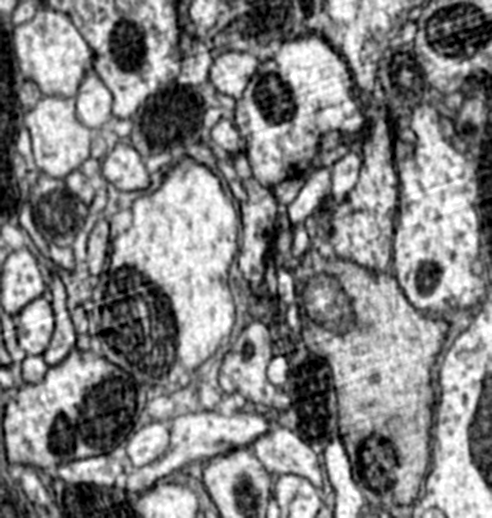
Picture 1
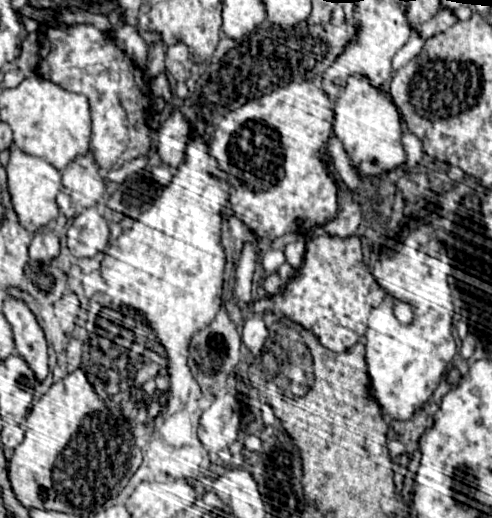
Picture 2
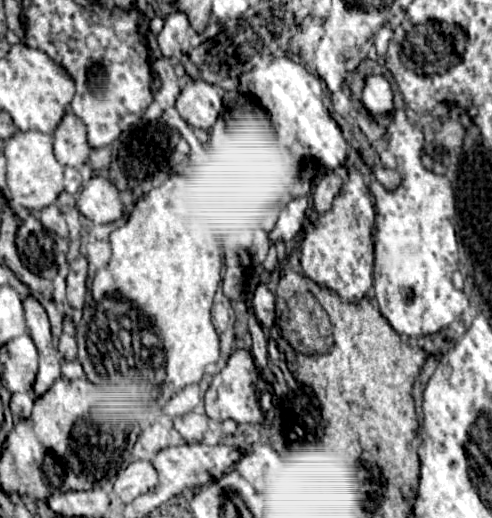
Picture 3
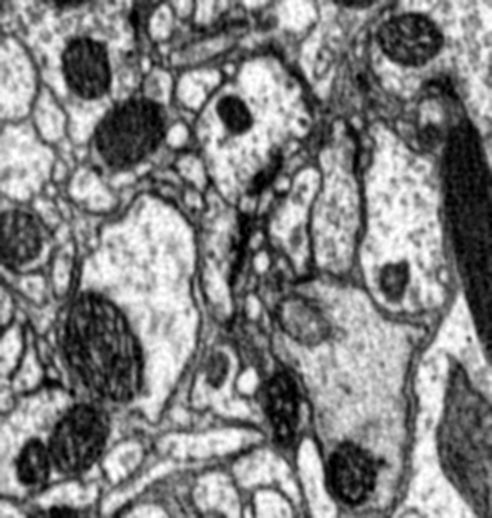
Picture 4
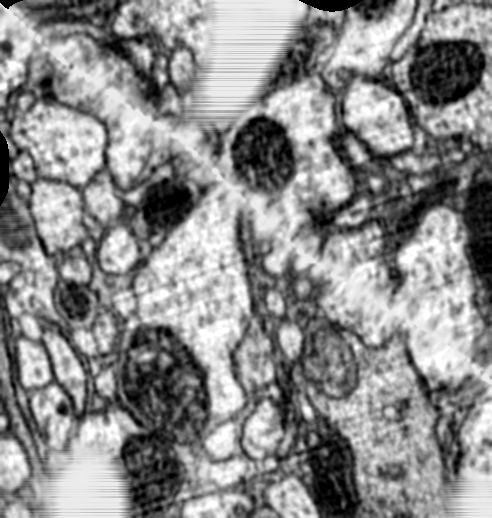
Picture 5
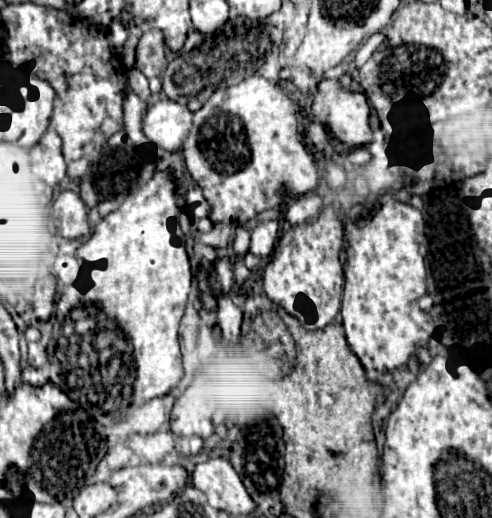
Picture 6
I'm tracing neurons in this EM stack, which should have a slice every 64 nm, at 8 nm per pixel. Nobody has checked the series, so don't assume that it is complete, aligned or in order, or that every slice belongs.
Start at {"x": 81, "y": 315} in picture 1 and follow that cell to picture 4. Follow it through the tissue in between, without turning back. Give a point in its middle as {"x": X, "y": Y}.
{"x": 44, "y": 351}

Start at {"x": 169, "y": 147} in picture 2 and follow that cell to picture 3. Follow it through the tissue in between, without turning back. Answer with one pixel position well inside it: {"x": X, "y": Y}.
{"x": 199, "y": 104}

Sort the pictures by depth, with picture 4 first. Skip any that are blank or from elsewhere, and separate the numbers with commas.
4, 1, 3, 6, 5, 2

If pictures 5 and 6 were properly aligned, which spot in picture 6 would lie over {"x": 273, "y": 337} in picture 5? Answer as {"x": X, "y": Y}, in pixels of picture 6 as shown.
{"x": 211, "y": 314}

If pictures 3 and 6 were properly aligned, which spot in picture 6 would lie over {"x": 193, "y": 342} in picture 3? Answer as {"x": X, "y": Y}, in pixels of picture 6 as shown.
{"x": 159, "y": 361}

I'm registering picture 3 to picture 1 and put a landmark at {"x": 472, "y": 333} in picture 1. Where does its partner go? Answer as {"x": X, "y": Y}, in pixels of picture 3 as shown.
{"x": 457, "y": 350}

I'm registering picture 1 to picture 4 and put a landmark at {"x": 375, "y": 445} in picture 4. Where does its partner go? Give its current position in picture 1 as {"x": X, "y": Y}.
{"x": 403, "y": 436}

